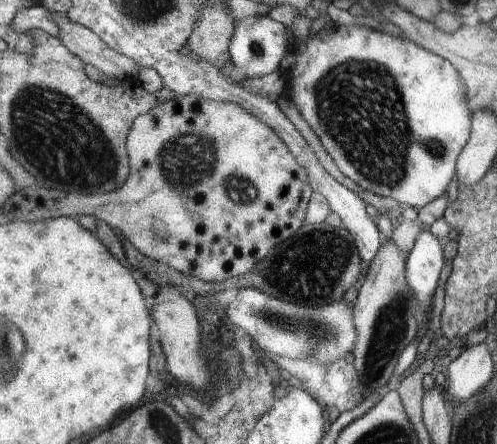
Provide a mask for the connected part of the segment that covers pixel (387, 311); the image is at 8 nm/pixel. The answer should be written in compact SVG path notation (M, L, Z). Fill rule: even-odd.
M384 239L377 257L371 261L367 279L361 285L357 303L353 307L357 337L351 351L355 371L358 371L359 383L363 387L363 401L387 385L400 355L417 333L417 303L405 279L405 265L405 255L399 251L399 247L392 239Z

